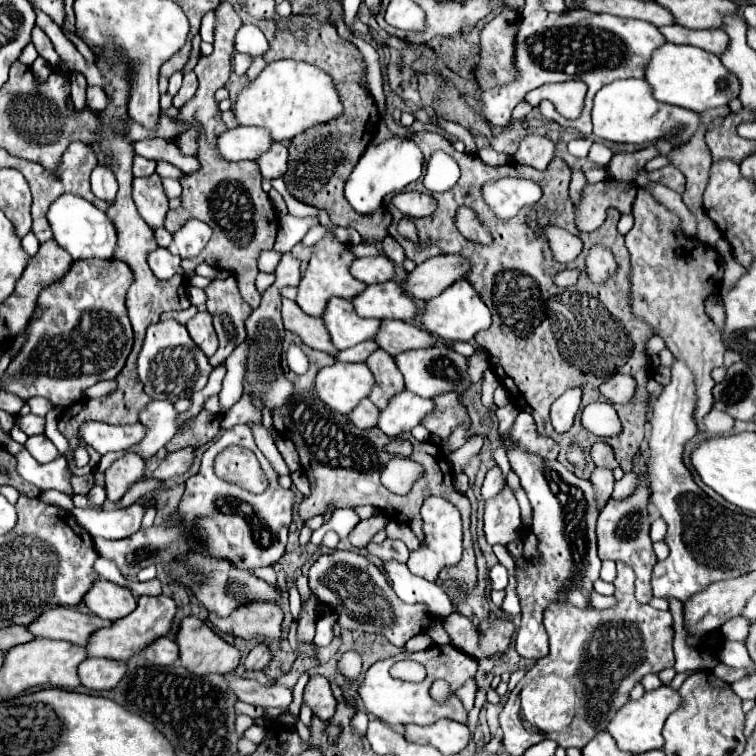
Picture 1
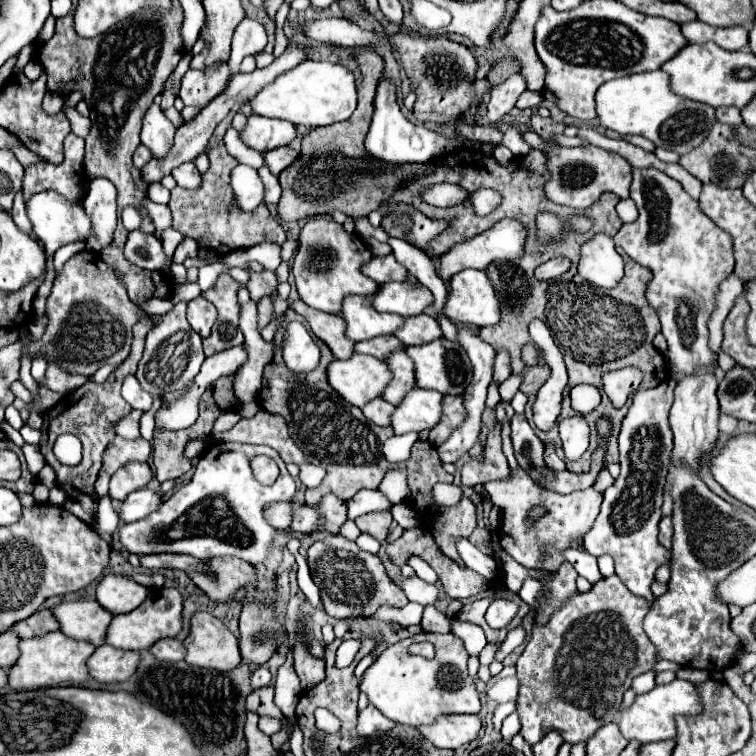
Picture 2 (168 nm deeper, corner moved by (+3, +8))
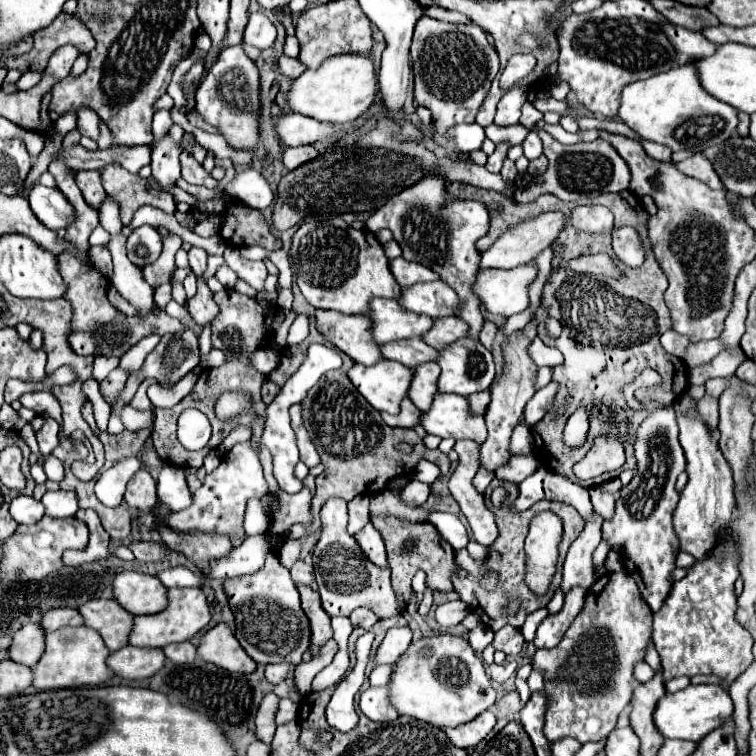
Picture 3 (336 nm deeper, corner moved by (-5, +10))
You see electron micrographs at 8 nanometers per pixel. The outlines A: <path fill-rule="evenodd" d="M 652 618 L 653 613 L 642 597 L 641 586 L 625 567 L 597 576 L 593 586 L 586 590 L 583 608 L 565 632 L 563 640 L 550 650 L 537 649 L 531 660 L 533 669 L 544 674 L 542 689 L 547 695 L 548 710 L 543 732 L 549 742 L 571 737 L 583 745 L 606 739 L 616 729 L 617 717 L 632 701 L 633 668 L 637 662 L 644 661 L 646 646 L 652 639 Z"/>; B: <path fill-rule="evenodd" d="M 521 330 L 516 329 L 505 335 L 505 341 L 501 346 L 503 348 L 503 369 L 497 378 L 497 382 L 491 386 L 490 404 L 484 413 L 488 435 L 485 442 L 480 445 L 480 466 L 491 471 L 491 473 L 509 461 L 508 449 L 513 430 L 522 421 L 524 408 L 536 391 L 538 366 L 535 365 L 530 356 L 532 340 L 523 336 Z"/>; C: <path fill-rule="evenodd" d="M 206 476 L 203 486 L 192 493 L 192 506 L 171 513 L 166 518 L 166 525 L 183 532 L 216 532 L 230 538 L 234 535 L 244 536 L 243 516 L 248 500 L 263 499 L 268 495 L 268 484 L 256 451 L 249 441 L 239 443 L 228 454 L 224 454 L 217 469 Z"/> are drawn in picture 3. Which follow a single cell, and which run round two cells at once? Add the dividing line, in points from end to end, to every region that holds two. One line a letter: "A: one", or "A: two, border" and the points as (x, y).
A: one
B: one
C: one

